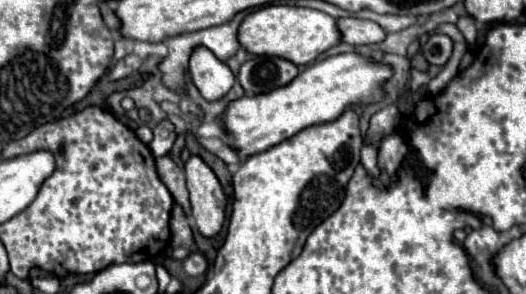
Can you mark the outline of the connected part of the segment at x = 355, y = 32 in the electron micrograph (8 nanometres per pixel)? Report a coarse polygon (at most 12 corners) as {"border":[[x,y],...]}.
{"border":[[338,19],[342,41],[374,45],[386,35],[364,19]]}

